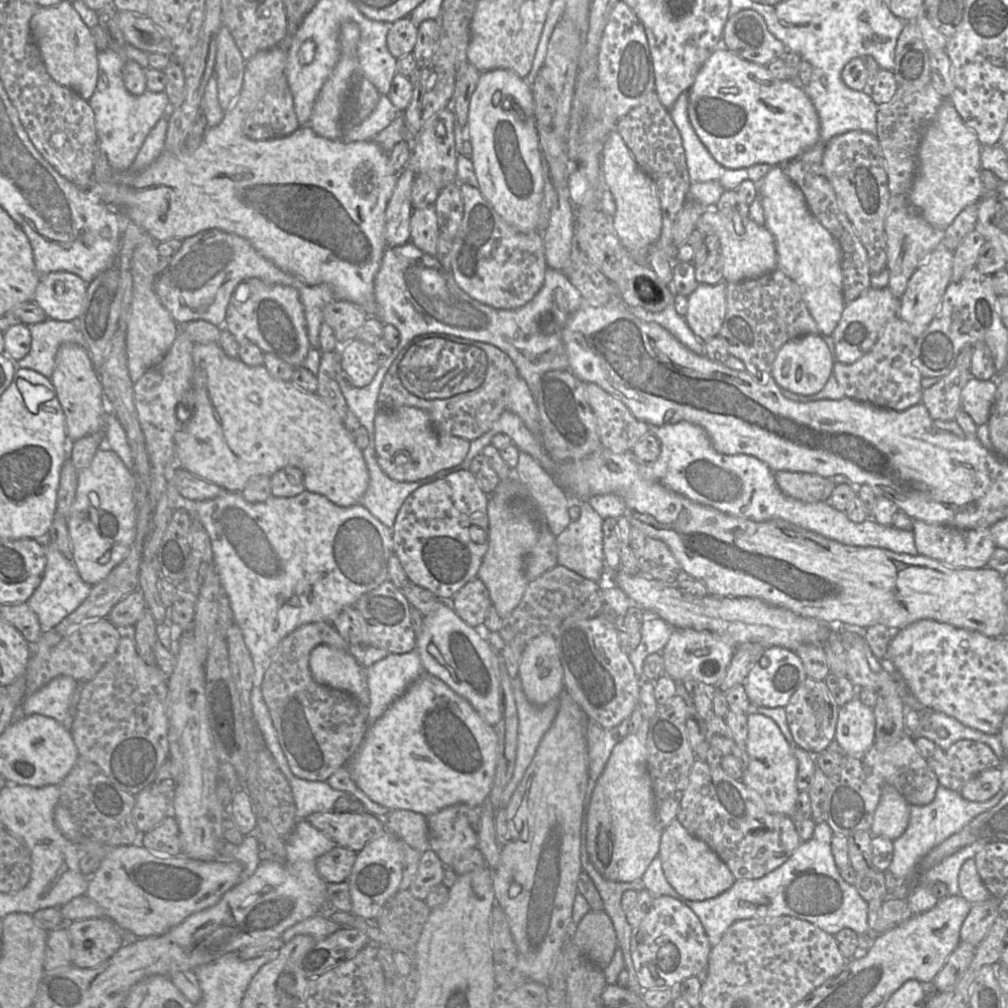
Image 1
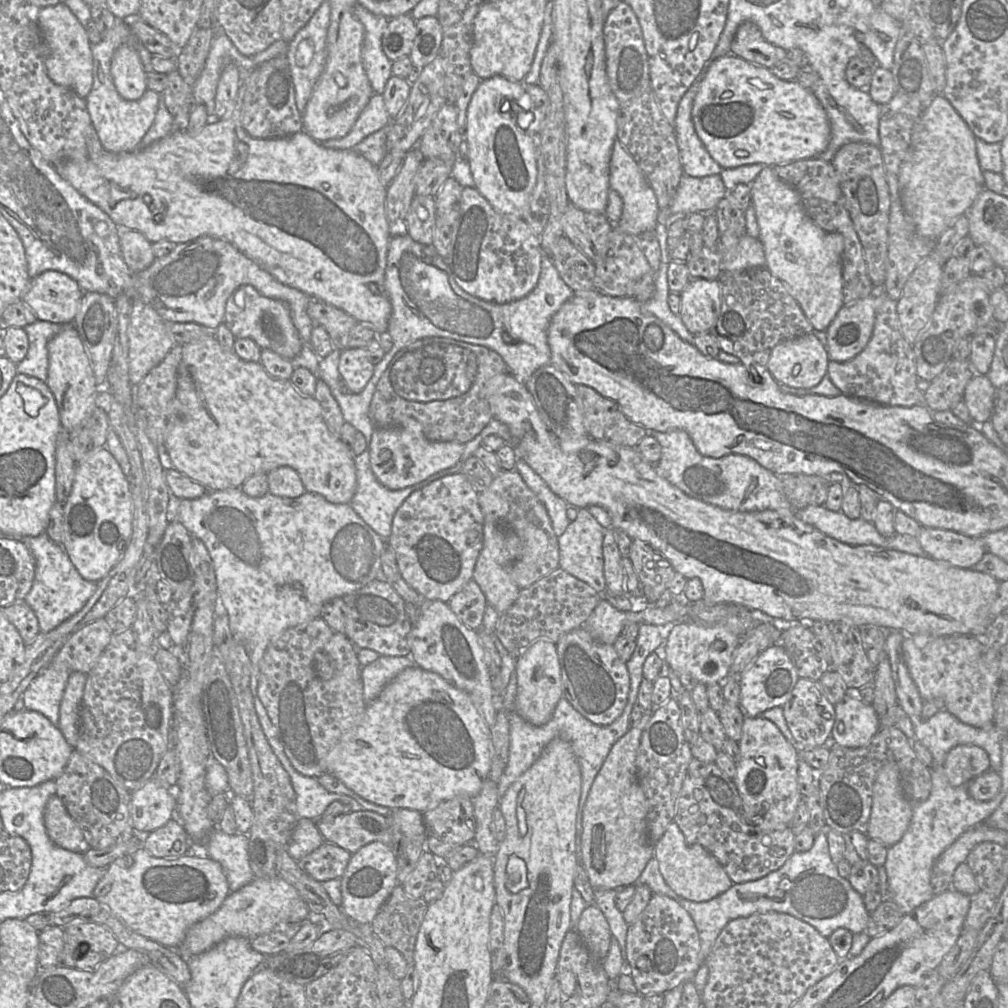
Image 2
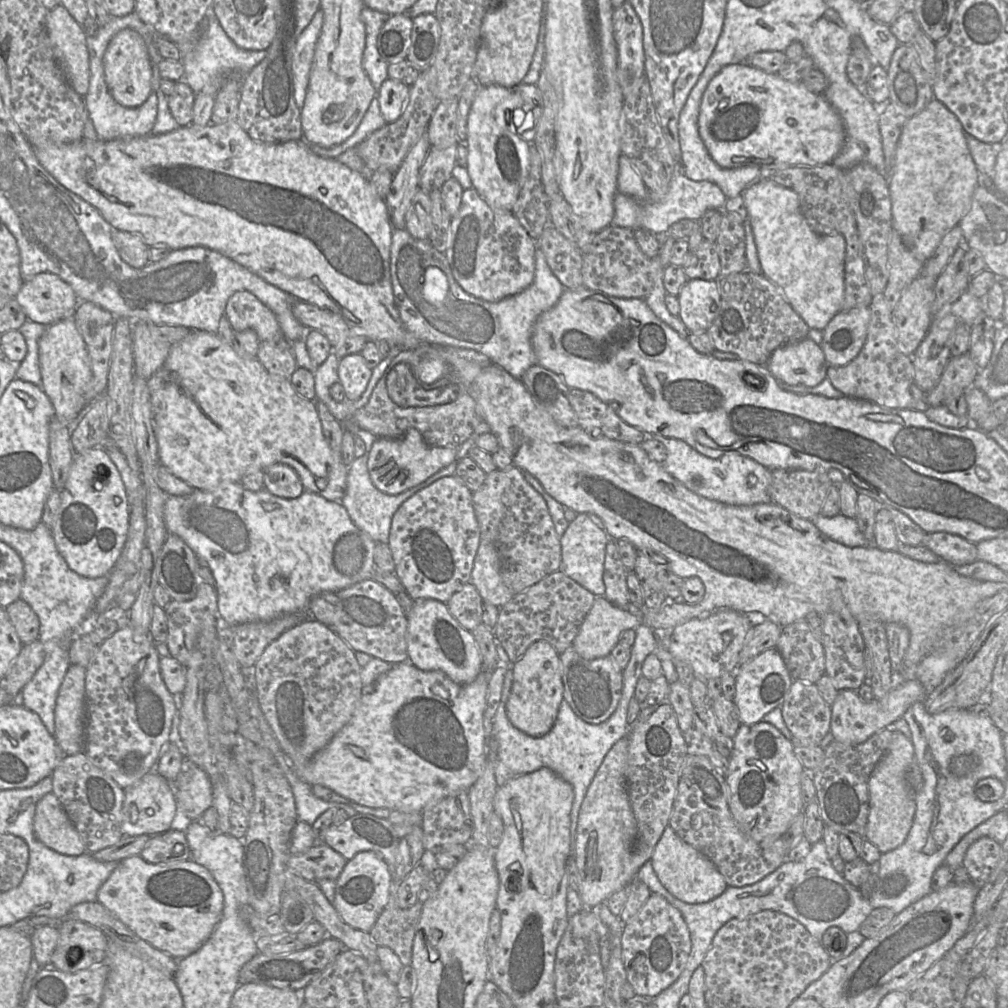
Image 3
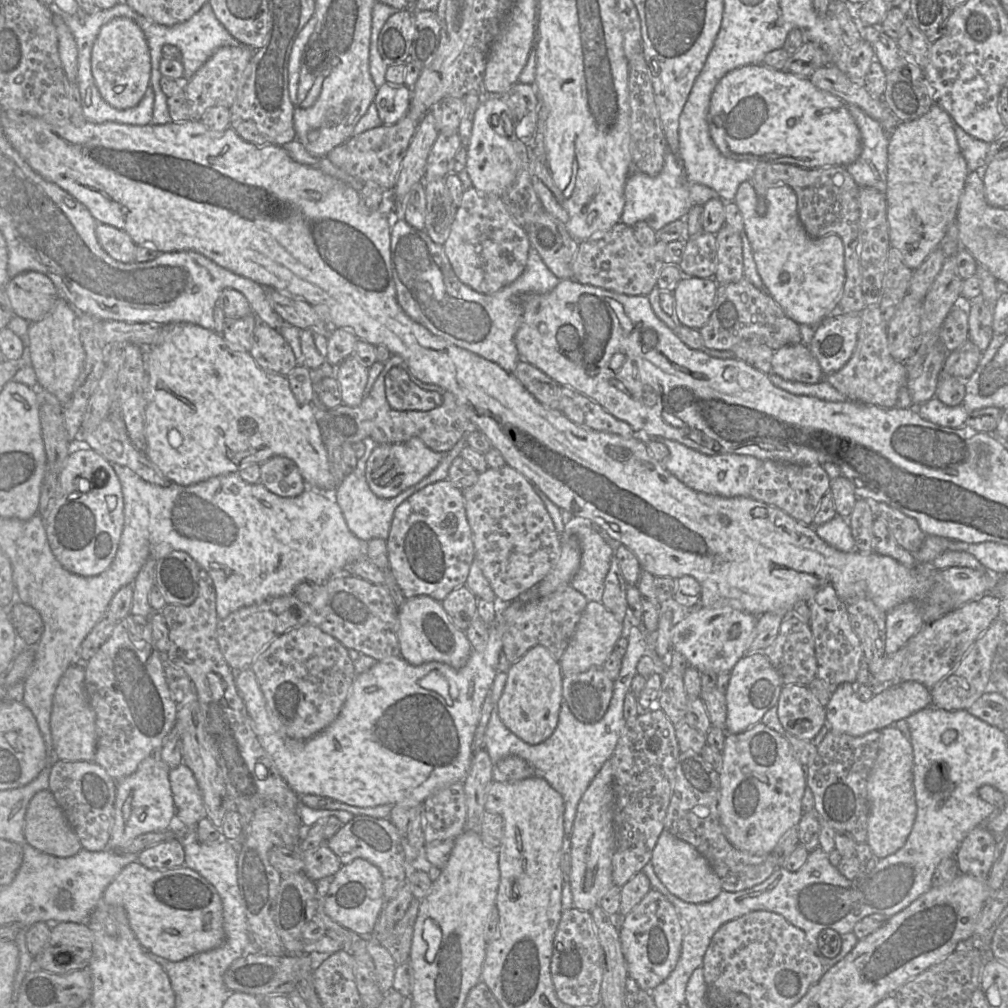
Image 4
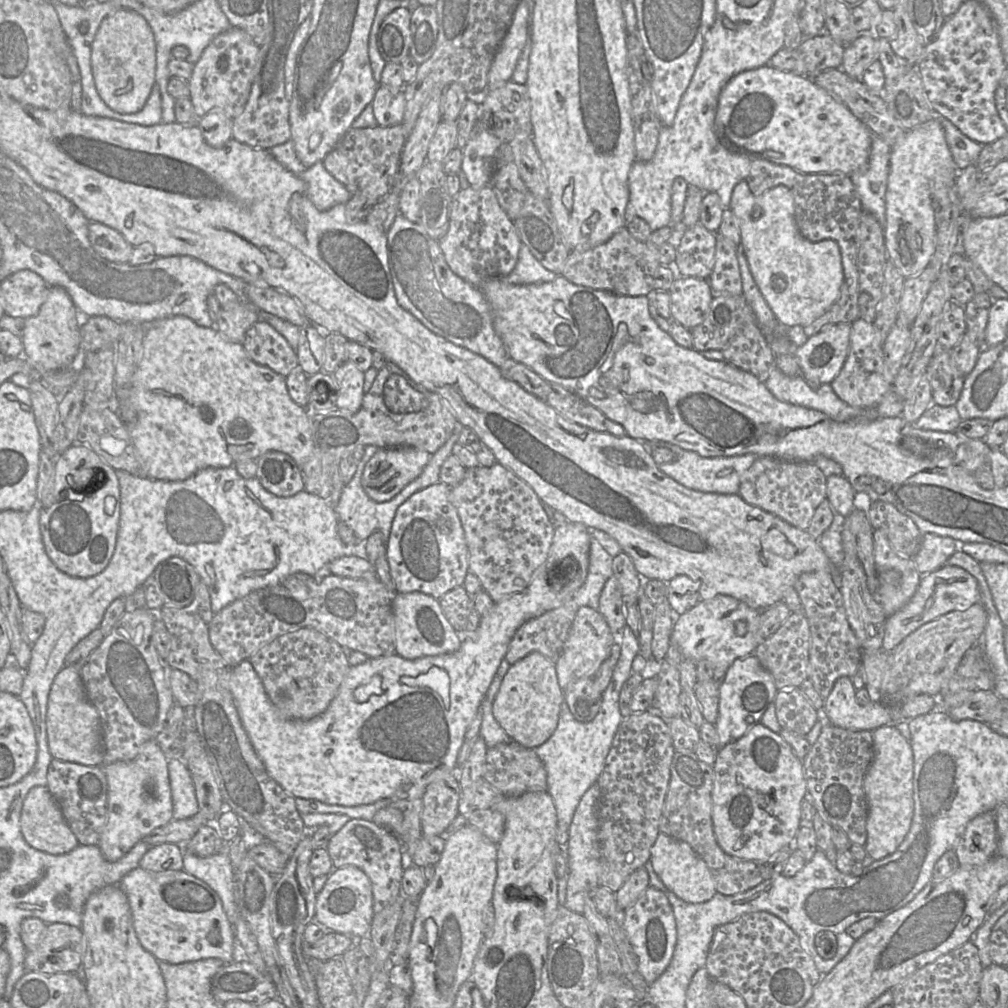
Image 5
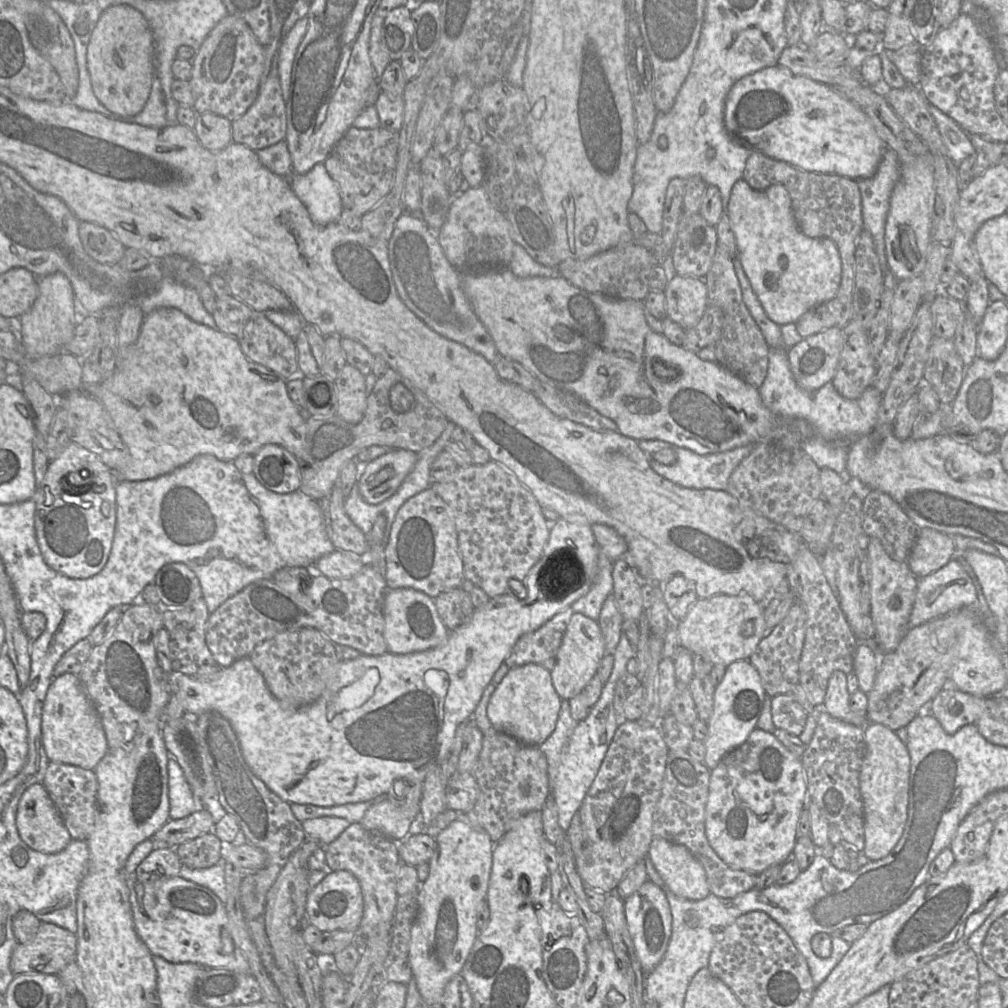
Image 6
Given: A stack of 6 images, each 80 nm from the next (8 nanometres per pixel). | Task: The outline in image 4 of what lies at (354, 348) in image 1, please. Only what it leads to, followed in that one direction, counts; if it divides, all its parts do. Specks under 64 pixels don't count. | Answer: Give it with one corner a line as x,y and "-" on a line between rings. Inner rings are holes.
353,355
336,367
334,377
341,388
342,405
356,407
362,402
368,371
369,368
362,366

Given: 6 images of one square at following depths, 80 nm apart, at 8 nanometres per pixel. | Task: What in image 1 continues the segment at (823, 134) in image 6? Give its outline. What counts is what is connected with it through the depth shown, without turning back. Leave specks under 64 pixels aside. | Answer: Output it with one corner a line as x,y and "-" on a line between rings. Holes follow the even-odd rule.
723,46
705,61
688,91
688,118
711,156
731,170
756,164
784,165
813,147
820,133
817,111
803,87
776,79
766,66
741,59

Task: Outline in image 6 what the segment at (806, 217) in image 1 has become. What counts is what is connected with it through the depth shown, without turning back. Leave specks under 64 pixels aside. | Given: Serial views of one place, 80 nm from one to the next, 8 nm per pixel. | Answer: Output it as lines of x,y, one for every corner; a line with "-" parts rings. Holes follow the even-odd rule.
743,179
738,180
731,191
727,215
744,273
765,313
773,322
780,326
795,323
813,308
836,296
842,274
837,246
829,238
810,238
799,230
794,219
790,195
782,184
755,191

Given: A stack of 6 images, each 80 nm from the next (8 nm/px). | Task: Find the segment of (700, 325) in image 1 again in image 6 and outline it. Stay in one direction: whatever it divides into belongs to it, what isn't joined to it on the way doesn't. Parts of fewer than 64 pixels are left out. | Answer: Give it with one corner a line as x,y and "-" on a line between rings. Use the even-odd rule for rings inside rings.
675,275
664,294
667,316
685,330
700,321
709,305
704,278

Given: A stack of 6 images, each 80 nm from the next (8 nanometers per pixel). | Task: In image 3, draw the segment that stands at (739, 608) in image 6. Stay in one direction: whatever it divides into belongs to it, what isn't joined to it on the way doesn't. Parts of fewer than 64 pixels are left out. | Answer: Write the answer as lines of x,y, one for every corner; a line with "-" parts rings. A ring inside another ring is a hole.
729,608
701,615
670,629
669,652
675,659
688,663
697,678
721,678
728,673
735,673
740,665
740,652
752,626
765,619
761,613
743,614

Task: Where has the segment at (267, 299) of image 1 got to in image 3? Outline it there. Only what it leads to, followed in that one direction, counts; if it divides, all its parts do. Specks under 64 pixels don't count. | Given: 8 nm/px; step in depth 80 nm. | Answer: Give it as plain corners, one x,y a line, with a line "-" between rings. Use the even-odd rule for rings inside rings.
235,292
227,301
225,315
233,330
252,329
262,341
284,338
275,314
251,292

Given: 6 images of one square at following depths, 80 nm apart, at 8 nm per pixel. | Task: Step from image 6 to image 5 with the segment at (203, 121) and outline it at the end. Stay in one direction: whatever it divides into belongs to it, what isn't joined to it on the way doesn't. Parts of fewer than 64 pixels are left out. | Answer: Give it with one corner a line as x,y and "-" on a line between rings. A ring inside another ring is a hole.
210,110
196,124
211,147
221,148
232,138
232,119
222,110

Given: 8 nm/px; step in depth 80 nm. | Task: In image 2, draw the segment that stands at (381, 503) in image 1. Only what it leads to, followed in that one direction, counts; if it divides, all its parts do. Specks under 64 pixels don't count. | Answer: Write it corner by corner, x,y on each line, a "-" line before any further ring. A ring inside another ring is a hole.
367,448
355,456
357,487
349,505
356,514
387,543
393,517
404,500
415,491
416,484
401,490
390,490
376,479

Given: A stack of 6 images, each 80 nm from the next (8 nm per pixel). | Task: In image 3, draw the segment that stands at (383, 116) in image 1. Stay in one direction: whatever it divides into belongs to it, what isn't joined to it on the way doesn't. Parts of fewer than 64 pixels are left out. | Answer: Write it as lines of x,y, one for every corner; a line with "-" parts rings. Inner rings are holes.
377,96
371,101
368,110
366,111
361,123
355,132
343,143
325,148
315,144
309,144
312,152
323,155
324,158
337,158
347,150
356,147
359,143
365,140
373,132
385,126
384,120
379,107

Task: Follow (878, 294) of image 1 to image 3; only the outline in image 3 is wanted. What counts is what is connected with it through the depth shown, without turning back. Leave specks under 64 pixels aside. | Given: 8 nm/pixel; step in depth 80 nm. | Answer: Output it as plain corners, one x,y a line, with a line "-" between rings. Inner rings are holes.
869,307
838,312
823,329
820,346
829,366
844,366
857,357
867,337

